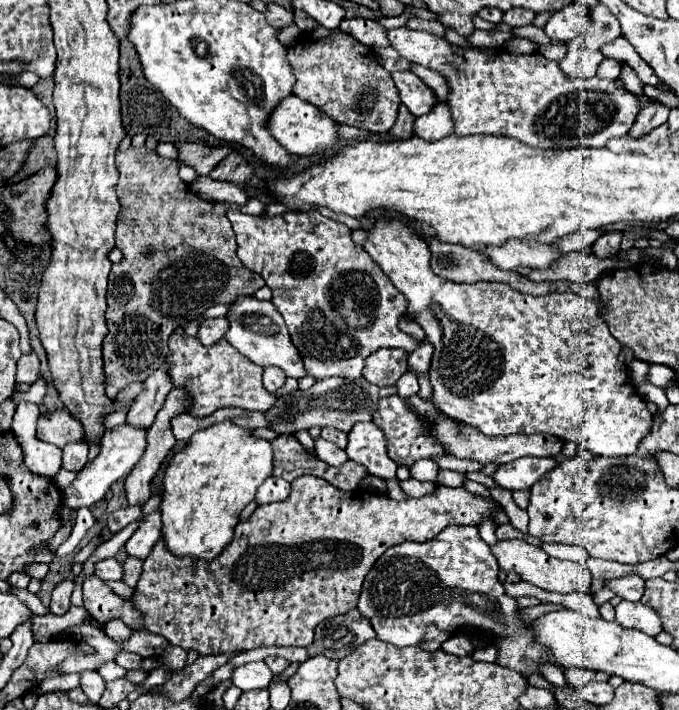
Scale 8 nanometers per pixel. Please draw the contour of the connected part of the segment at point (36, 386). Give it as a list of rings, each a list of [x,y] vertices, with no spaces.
[[[40,377],[35,383],[33,383],[27,392],[16,392],[12,395],[14,403],[17,405],[22,401],[27,401],[40,405],[47,392],[47,384]]]

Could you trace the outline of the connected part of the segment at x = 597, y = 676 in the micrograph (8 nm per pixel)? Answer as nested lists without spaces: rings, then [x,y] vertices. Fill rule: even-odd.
[[[573,668],[573,670],[565,670],[565,678],[567,678],[567,682],[573,682],[575,688],[581,688],[581,684],[591,682],[591,680],[608,681],[610,675],[602,671],[591,672],[585,668]]]

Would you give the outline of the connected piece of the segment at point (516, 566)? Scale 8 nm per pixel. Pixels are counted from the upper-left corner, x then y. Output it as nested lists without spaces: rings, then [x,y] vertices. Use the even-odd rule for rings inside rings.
[[[503,540],[497,542],[493,548],[493,554],[497,556],[499,568],[505,572],[517,572],[525,582],[531,582],[547,592],[559,592],[559,594],[569,594],[569,592],[577,592],[577,594],[591,594],[591,572],[585,564],[577,564],[577,562],[565,562],[565,560],[557,560],[547,556],[539,546],[531,546],[523,540]]]

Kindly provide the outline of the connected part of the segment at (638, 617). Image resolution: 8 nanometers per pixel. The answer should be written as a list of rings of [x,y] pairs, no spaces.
[[[621,602],[615,606],[615,622],[621,624],[623,628],[631,628],[631,630],[641,630],[649,636],[657,636],[663,626],[661,626],[661,618],[657,616],[657,612],[641,602]]]

